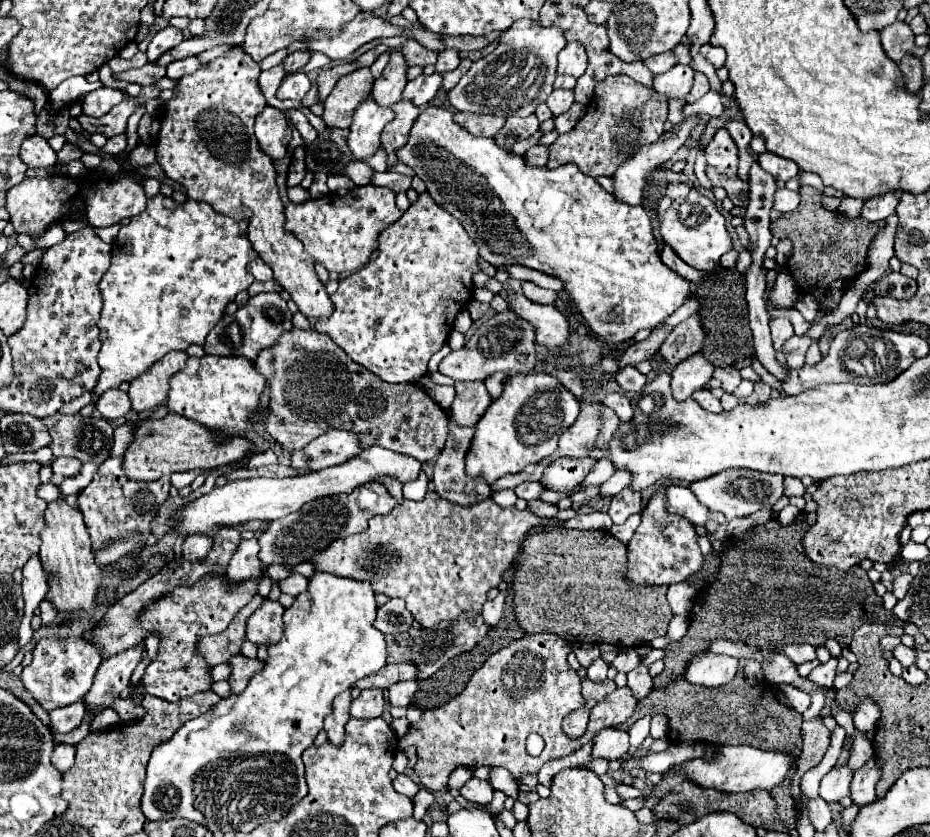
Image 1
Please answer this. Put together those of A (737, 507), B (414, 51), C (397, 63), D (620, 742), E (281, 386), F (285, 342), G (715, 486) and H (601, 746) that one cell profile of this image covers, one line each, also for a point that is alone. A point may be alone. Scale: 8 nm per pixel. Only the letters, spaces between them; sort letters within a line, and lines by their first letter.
A G
B
C
D H
E F

